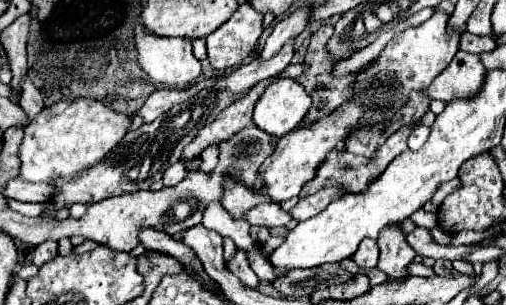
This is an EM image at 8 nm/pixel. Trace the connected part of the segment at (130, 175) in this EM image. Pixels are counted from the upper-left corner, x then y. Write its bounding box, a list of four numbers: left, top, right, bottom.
[47,39,295,213]

